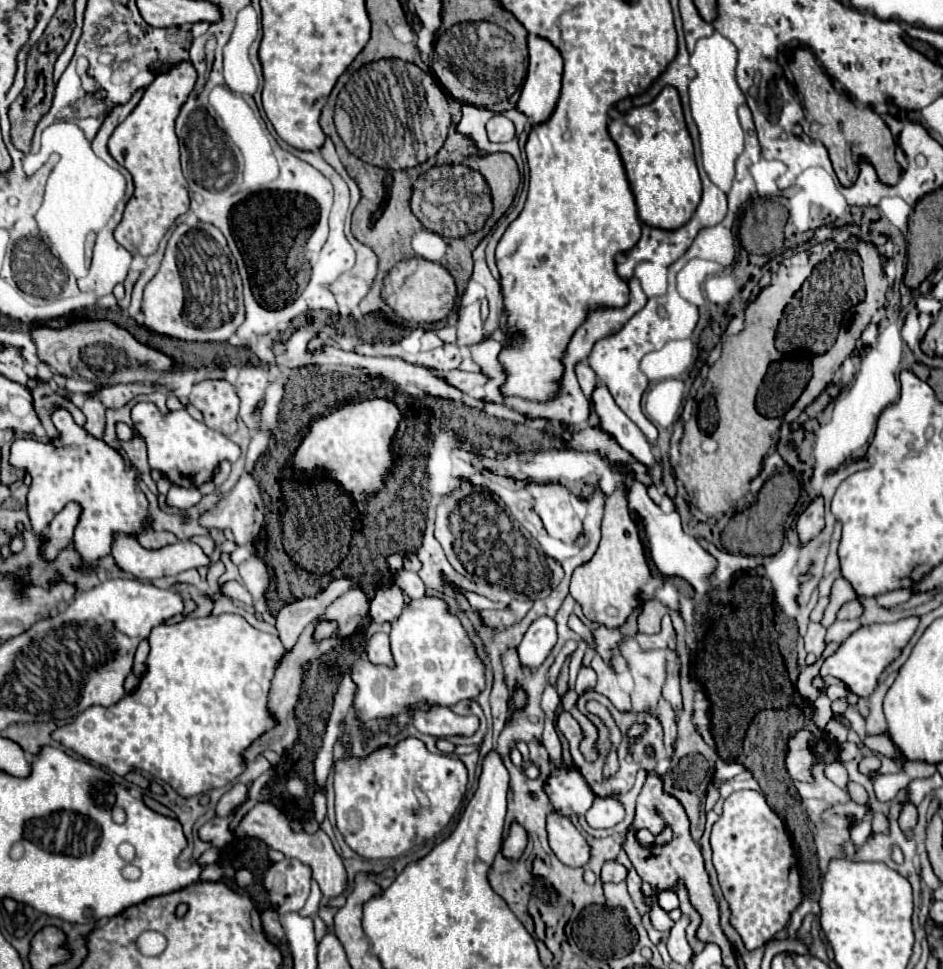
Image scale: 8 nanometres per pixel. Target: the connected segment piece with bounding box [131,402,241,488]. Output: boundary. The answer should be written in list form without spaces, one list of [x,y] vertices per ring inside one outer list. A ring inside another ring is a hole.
[[[137,402],[131,410],[131,420],[137,426],[137,430],[141,430],[141,436],[147,442],[147,454],[149,454],[149,466],[151,470],[159,470],[169,482],[183,486],[183,488],[199,488],[205,482],[209,482],[213,478],[213,472],[217,470],[217,466],[223,460],[237,460],[241,450],[237,444],[233,444],[229,438],[225,438],[223,434],[209,430],[203,422],[191,418],[185,410],[167,410],[165,414],[161,414],[161,410],[153,404],[153,402]]]

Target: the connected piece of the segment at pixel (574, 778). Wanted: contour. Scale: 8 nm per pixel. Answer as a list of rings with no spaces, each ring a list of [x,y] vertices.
[[[553,766],[543,790],[551,810],[559,816],[583,816],[595,800],[595,794],[581,772],[567,766]]]

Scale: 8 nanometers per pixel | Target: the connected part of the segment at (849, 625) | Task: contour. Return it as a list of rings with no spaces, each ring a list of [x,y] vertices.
[[[836,620],[828,629],[826,633],[826,643],[836,642],[841,644],[853,632],[861,627],[860,622],[855,620]]]

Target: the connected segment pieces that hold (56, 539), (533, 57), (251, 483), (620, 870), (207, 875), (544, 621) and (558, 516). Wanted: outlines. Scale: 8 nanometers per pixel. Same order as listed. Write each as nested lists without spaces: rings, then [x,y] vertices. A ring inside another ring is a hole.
[[[67,504],[49,524],[49,530],[43,534],[43,542],[39,546],[39,558],[45,562],[55,562],[59,552],[71,544],[75,522],[79,518],[79,506]]]
[[[529,34],[527,36],[527,46],[529,46],[529,68],[527,68],[527,78],[525,78],[517,108],[521,112],[525,112],[533,124],[539,124],[539,122],[545,122],[551,116],[551,110],[555,108],[555,102],[559,98],[563,58],[561,58],[559,50],[543,36]]]
[[[245,472],[237,480],[237,484],[231,488],[231,492],[221,498],[203,518],[201,524],[205,528],[221,528],[231,530],[235,540],[239,542],[251,542],[263,524],[263,496],[259,490],[259,484],[253,474]]]
[[[605,862],[603,870],[601,870],[601,882],[623,882],[627,876],[627,870],[619,864],[619,862]]]
[[[207,864],[207,866],[203,866],[201,876],[199,876],[199,880],[211,880],[211,882],[217,882],[221,878],[223,878],[223,866],[221,864]]]
[[[541,616],[537,618],[529,630],[525,632],[521,644],[519,644],[519,660],[523,664],[523,668],[529,666],[539,666],[547,654],[551,652],[553,644],[557,640],[557,624],[553,618],[549,616]]]
[[[525,482],[525,490],[535,500],[535,512],[539,514],[549,536],[573,544],[583,530],[581,518],[571,504],[571,492],[559,482]]]

